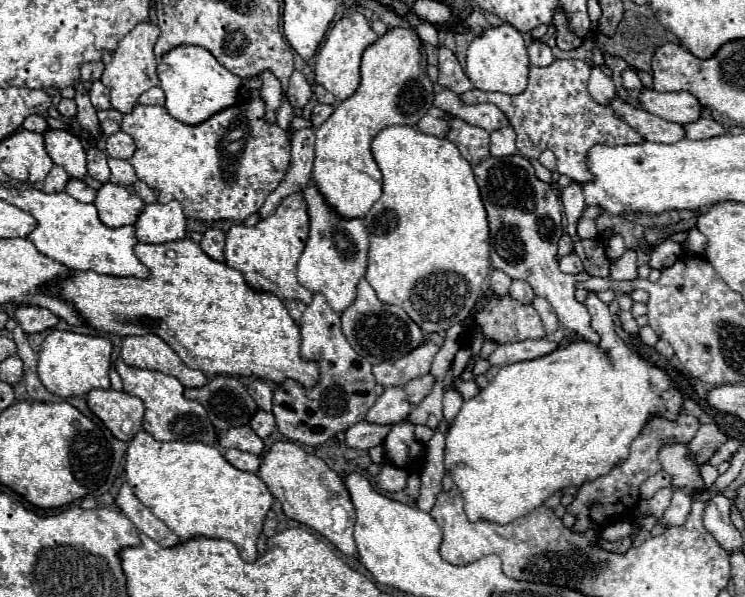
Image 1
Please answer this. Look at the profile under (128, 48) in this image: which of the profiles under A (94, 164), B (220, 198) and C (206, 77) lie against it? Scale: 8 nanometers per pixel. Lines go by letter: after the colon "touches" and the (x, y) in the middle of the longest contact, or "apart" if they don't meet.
A: apart
B: touches (131, 110)
C: touches (156, 72)

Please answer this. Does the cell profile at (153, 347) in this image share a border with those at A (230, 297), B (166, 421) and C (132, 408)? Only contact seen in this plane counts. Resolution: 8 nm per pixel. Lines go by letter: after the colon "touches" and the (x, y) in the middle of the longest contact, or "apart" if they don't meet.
A: touches (170, 348)
B: touches (152, 370)
C: apart

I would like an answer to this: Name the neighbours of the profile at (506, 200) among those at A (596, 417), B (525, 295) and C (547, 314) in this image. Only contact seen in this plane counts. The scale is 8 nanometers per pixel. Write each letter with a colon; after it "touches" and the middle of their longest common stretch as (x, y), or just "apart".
A: touches (591, 327)
B: touches (528, 284)
C: touches (552, 308)

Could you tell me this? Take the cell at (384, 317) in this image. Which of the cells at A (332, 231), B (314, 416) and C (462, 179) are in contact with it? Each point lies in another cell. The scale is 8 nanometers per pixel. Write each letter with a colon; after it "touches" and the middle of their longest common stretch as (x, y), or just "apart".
A: touches (355, 295)
B: touches (350, 344)
C: touches (395, 305)

